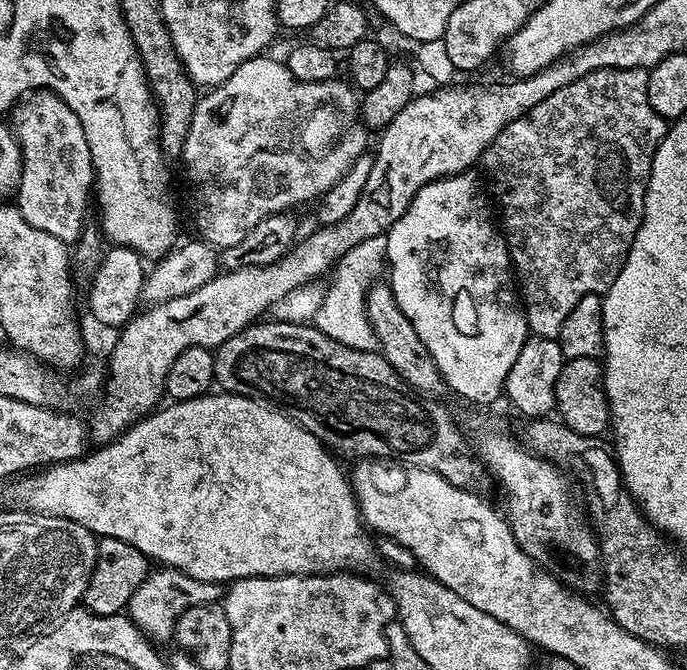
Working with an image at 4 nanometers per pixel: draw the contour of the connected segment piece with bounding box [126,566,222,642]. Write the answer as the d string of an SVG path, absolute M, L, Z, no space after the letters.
M160 566L149 571L148 577L142 582L142 586L138 586L138 590L134 590L126 609L126 615L135 624L136 629L149 640L153 642L171 641L176 629L176 619L184 611L190 606L217 603L221 596L221 585L202 582L198 578L190 578L190 574L186 574L177 568Z

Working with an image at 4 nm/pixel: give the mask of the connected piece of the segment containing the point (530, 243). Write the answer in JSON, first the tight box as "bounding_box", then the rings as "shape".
{"bounding_box":[482,68,669,339],"shape":[[[603,68],[586,74],[586,78],[578,78],[578,82],[570,82],[570,86],[562,86],[562,90],[550,94],[546,102],[538,102],[538,106],[534,106],[522,118],[510,122],[510,126],[502,129],[498,138],[494,138],[492,145],[484,151],[482,165],[484,164],[485,170],[488,171],[488,176],[492,179],[492,188],[496,191],[496,204],[500,207],[498,220],[502,225],[504,241],[508,244],[508,256],[512,260],[518,295],[522,301],[524,314],[528,317],[528,331],[533,337],[557,339],[562,330],[562,322],[566,322],[566,314],[570,314],[570,310],[574,310],[574,306],[578,306],[578,302],[586,298],[586,294],[600,296],[607,292],[614,278],[618,278],[644,217],[644,199],[652,159],[668,129],[669,125],[664,117],[656,113],[654,106],[650,106],[648,72],[645,69]]]}

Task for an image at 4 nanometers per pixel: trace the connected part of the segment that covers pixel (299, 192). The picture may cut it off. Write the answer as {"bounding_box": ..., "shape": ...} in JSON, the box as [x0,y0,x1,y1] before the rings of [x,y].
{"bounding_box":[182,54,369,250],"shape":[[[261,54],[252,60],[244,60],[226,82],[215,85],[211,90],[199,97],[194,110],[194,122],[190,122],[190,134],[186,134],[186,146],[182,153],[184,168],[188,171],[188,180],[192,183],[192,216],[196,219],[199,239],[223,250],[242,241],[246,234],[253,230],[261,219],[272,213],[288,212],[291,204],[304,204],[307,200],[315,201],[329,192],[334,185],[354,166],[358,157],[365,155],[368,144],[369,129],[358,122],[358,96],[351,83],[343,84],[340,78],[326,82],[298,82],[294,74],[290,74],[287,63],[271,60],[268,54]]]}

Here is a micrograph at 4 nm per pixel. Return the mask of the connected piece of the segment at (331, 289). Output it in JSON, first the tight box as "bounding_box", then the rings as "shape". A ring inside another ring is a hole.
{"bounding_box":[314,235,388,351],"shape":[[[387,235],[366,238],[366,242],[358,242],[354,250],[350,250],[342,257],[334,269],[336,277],[332,285],[327,285],[324,301],[314,317],[315,327],[322,330],[334,342],[342,342],[342,346],[350,346],[354,350],[373,351],[376,348],[374,330],[366,314],[366,294],[372,287],[376,276],[386,268],[386,251],[388,249]],[[376,276],[376,277],[375,277]]]}

